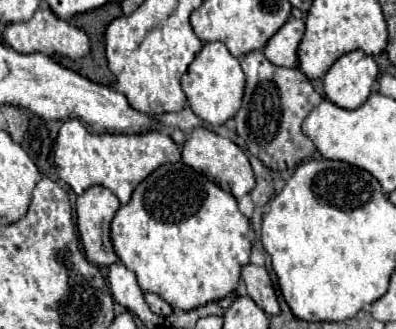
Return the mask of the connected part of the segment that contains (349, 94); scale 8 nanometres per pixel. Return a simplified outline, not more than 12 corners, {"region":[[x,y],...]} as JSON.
{"region":[[351,51],[323,77],[343,109],[365,103],[379,75],[371,55]]}

